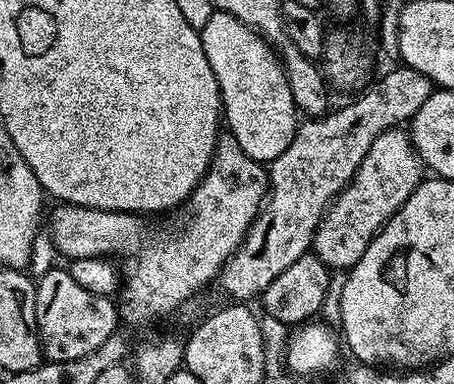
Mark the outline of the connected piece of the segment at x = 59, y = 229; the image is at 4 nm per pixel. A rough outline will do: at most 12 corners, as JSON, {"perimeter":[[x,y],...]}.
{"perimeter":[[224,135],[151,225],[60,203],[64,259],[122,266],[119,316],[170,316],[219,278],[269,170]]}

